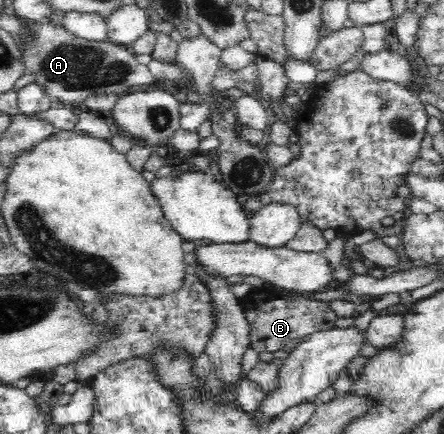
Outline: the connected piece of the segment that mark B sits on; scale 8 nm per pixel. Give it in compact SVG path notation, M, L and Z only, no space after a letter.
M255 288L245 297L239 298L243 312L250 326L250 347L253 350L267 351L291 351L305 339L306 335L316 331L335 329L338 316L331 310L329 302L311 300L305 297L285 299L275 294L273 289Z

